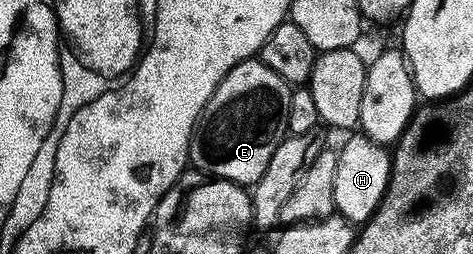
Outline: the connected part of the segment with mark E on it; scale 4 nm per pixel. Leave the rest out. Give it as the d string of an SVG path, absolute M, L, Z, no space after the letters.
M254 58L235 66L231 70L231 74L227 74L227 78L223 78L219 90L215 90L211 102L207 102L203 114L197 119L197 126L193 129L193 137L189 139L189 164L196 171L205 173L206 176L211 176L218 180L230 180L233 184L252 186L260 182L263 174L267 174L267 166L271 166L271 158L275 158L275 150L279 150L279 146L290 135L289 119L291 118L293 93L294 89L283 78L279 78L279 74L275 74L275 70L271 70L266 64L261 63L260 59Z

